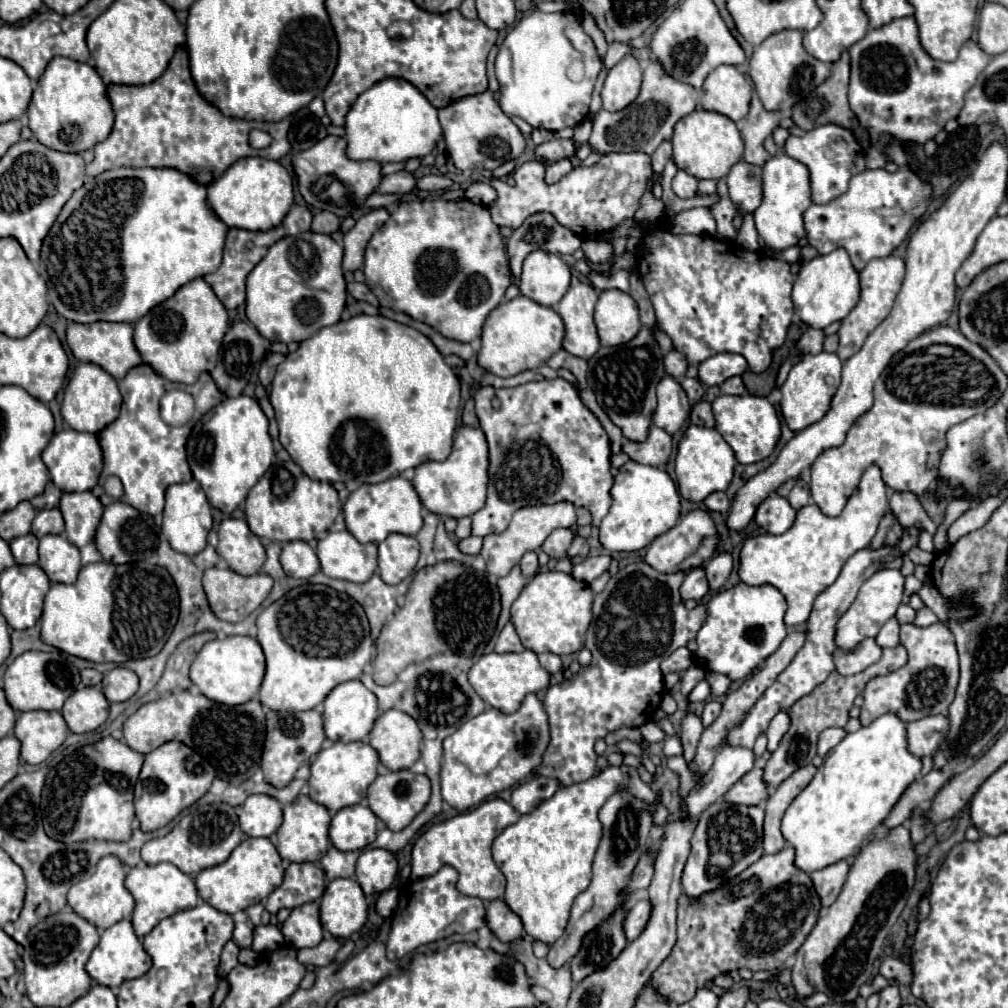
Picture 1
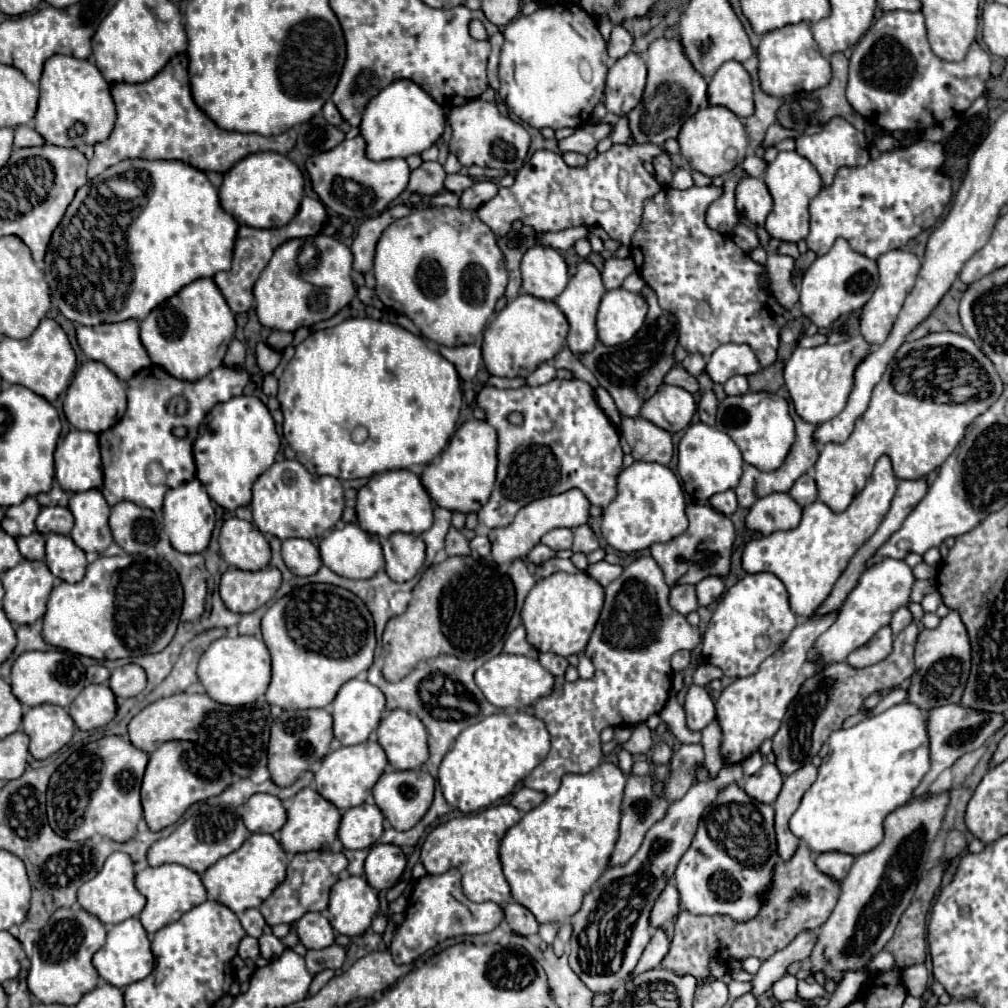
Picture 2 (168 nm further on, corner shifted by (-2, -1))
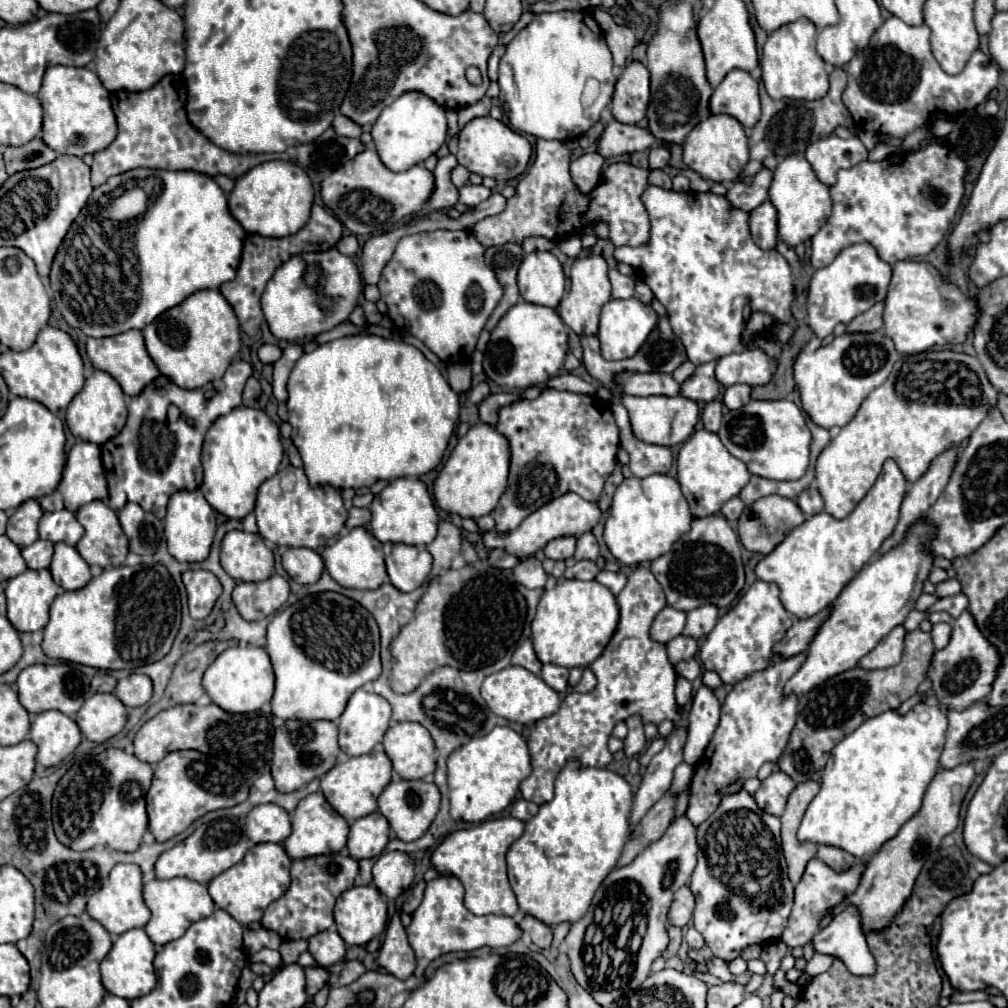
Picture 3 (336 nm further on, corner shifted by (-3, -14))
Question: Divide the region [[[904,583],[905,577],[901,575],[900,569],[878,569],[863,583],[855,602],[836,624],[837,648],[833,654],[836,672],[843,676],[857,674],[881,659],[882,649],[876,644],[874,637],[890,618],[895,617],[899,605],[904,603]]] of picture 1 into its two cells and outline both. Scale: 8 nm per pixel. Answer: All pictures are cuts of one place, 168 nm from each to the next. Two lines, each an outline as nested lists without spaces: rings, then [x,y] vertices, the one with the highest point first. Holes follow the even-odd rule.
[[[878,569],[878,572],[866,580],[859,589],[855,602],[836,624],[837,647],[851,651],[863,640],[877,636],[882,626],[895,617],[899,605],[904,603],[904,583],[905,577],[901,575],[900,569]]]
[[[874,637],[863,640],[851,651],[837,647],[833,654],[834,668],[843,676],[857,674],[878,662],[881,653]]]

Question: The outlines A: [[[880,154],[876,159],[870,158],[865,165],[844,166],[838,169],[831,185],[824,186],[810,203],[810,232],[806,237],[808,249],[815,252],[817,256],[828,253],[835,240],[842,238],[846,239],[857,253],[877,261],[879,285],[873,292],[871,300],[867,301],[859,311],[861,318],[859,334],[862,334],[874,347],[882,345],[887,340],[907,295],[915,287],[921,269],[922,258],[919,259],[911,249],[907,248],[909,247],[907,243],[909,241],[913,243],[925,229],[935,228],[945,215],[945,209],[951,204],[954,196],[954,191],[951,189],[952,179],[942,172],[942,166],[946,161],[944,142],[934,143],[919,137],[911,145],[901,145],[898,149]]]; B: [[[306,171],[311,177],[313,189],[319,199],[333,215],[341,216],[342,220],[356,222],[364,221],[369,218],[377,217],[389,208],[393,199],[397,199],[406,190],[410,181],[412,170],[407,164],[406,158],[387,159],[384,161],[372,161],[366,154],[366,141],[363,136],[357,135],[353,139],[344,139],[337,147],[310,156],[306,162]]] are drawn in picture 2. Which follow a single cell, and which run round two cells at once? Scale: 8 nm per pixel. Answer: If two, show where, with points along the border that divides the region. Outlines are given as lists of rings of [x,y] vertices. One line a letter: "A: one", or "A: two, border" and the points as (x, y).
A: two, border (907, 248), (887, 250), (876, 260)
B: one

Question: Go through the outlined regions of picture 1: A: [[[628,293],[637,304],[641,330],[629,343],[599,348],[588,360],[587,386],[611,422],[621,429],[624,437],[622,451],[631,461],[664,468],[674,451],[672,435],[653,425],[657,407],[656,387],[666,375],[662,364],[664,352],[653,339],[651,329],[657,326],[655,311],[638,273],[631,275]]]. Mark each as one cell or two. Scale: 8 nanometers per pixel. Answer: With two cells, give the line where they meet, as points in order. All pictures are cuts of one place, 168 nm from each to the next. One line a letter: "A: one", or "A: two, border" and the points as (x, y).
A: two, border (652, 424), (648, 430), (648, 436), (643, 442), (631, 442), (628, 439), (624, 439)

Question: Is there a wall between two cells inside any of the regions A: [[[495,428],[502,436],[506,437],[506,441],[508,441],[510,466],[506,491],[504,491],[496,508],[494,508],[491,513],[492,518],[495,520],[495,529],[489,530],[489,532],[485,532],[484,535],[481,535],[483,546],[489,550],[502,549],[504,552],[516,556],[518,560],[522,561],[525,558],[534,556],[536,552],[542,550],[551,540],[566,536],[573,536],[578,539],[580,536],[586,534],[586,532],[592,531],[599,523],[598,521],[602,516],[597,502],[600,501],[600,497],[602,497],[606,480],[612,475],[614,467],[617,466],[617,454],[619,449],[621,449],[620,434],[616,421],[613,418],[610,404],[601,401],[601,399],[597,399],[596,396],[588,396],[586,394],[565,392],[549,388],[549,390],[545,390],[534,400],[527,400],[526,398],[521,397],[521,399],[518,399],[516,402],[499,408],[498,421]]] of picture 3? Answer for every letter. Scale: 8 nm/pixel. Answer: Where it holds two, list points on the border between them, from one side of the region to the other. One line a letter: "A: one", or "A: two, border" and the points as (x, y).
A: two, border (596, 503), (574, 491), (568, 491), (532, 511), (514, 529), (503, 532), (494, 529)

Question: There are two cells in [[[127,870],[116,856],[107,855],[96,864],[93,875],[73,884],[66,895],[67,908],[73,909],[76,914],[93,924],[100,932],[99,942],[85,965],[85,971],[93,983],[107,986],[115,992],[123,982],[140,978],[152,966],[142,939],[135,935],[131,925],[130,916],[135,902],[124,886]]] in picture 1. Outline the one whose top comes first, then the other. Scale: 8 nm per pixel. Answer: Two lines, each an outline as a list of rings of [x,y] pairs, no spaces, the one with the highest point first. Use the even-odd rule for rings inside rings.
[[[107,855],[96,864],[94,874],[71,886],[66,895],[67,908],[93,924],[99,932],[121,920],[130,919],[134,910],[134,898],[124,886],[127,868],[116,856]]]
[[[126,919],[100,932],[99,942],[85,965],[85,971],[93,983],[107,986],[117,992],[123,982],[140,978],[151,969],[151,966],[152,961],[149,954],[145,952],[142,939],[135,935],[131,920]]]

